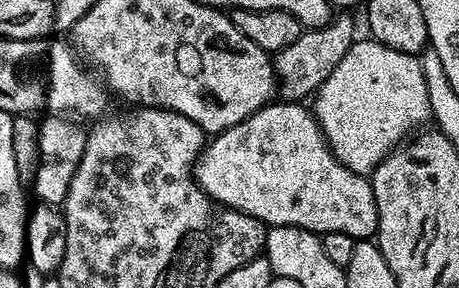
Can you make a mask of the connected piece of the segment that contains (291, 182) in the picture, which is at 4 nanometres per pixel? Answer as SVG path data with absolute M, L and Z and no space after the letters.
M273 100L258 112L251 114L246 120L242 120L242 124L238 124L229 130L223 130L221 134L215 135L201 150L199 158L196 159L194 177L196 183L216 202L221 202L223 206L229 206L238 212L246 212L264 223L265 227L268 228L274 226L297 226L303 230L309 230L312 234L321 236L330 232L346 232L346 236L357 240L371 239L373 237L372 233L377 233L380 230L380 207L378 205L378 194L374 189L373 183L365 175L346 168L332 155L328 141L324 139L322 128L316 123L315 113L309 107L307 110L304 104L296 100Z

